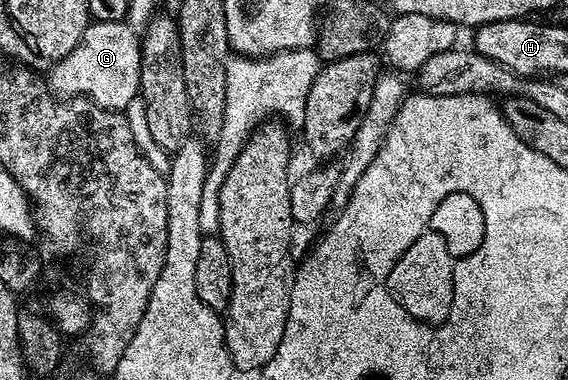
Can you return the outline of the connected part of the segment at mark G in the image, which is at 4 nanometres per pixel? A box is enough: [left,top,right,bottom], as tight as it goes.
[49,21,142,112]

